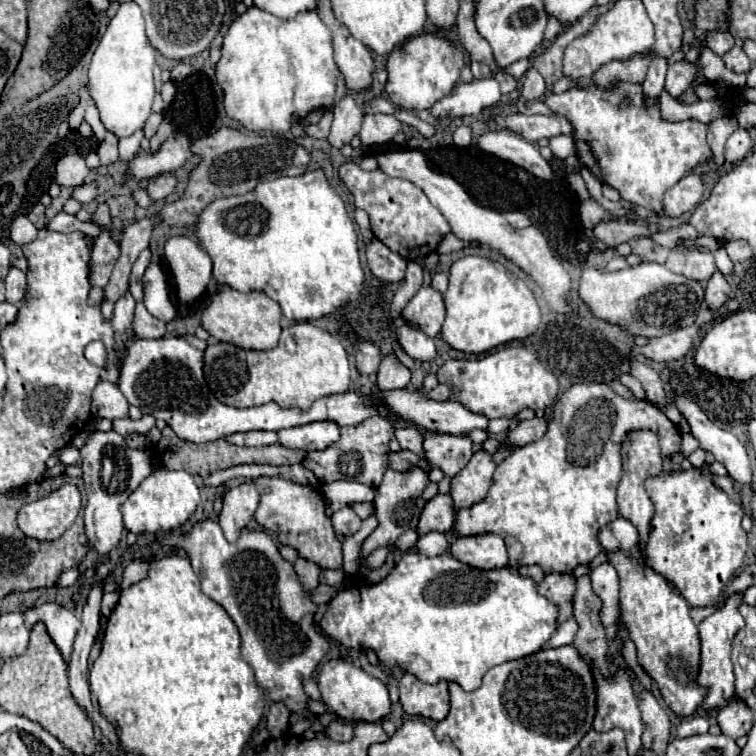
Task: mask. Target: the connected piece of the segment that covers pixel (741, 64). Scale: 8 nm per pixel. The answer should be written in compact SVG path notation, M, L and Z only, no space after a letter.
M733 46L733 48L723 56L723 60L725 60L725 66L727 66L729 70L737 72L737 74L749 72L749 68L751 68L751 62L749 62L749 58L745 56L745 52L743 52L741 46Z

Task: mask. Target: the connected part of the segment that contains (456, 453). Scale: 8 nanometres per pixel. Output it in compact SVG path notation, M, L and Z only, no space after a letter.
M423 432L425 458L443 470L445 476L455 476L473 456L473 442L467 436L441 432Z

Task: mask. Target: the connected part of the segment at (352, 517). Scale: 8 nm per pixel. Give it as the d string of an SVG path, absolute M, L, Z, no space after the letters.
M345 506L345 508L337 510L337 512L331 516L331 522L333 522L335 534L339 534L339 536L355 534L355 532L361 528L361 518L353 512L351 506Z

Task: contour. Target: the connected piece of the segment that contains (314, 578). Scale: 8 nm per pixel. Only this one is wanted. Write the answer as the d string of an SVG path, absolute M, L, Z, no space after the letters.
M295 560L295 570L299 574L301 584L307 590L313 590L319 584L319 576L317 576L317 566L311 560Z

